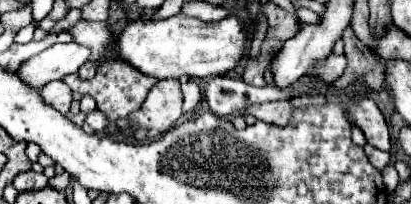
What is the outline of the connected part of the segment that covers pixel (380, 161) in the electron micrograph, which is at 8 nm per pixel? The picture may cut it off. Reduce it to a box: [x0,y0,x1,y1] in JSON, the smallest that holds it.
[363,145,389,171]

